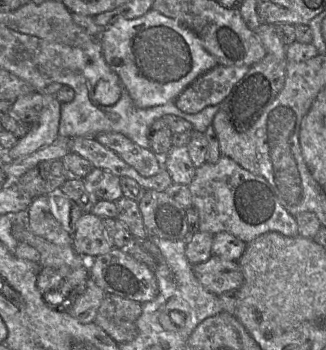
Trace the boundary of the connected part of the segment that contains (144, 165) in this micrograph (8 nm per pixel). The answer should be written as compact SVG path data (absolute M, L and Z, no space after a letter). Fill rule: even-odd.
M100 133L95 139L114 151L143 177L152 177L161 169L161 157L157 156L150 148L140 147L121 133Z

